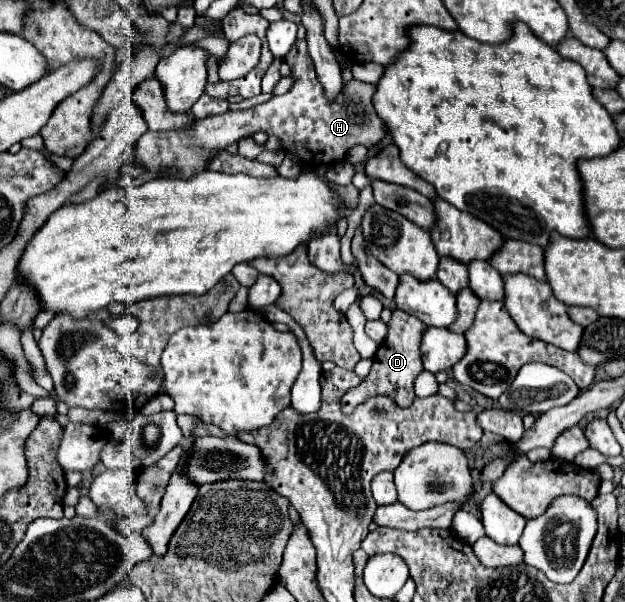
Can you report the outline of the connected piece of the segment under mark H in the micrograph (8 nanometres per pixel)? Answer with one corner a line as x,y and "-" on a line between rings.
296,40
292,50
286,54
284,62
290,66
292,88
284,96
272,96
268,102
258,104
248,110
226,112
220,116
210,116
204,120
194,120
182,130
172,132
144,132
134,150
134,164
146,168
146,172
156,172
168,178
190,180
198,172
208,170
210,160
226,150
232,142
242,136
252,136
256,130
264,130
272,136
278,136
286,150
292,150
300,156
304,166
332,164
342,160
354,144
374,146
384,138
384,122
376,118
372,106
372,94
376,92
374,84
350,80
344,84
342,94
334,104
326,102
322,96
322,86
318,84
314,62
306,60
306,40

